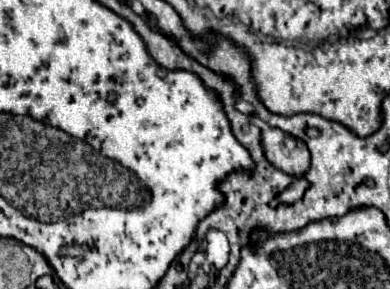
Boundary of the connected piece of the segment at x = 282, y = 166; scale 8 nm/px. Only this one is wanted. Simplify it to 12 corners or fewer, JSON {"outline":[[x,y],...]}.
{"outline":[[278,128],[262,132],[270,164],[300,178],[310,152]]}

